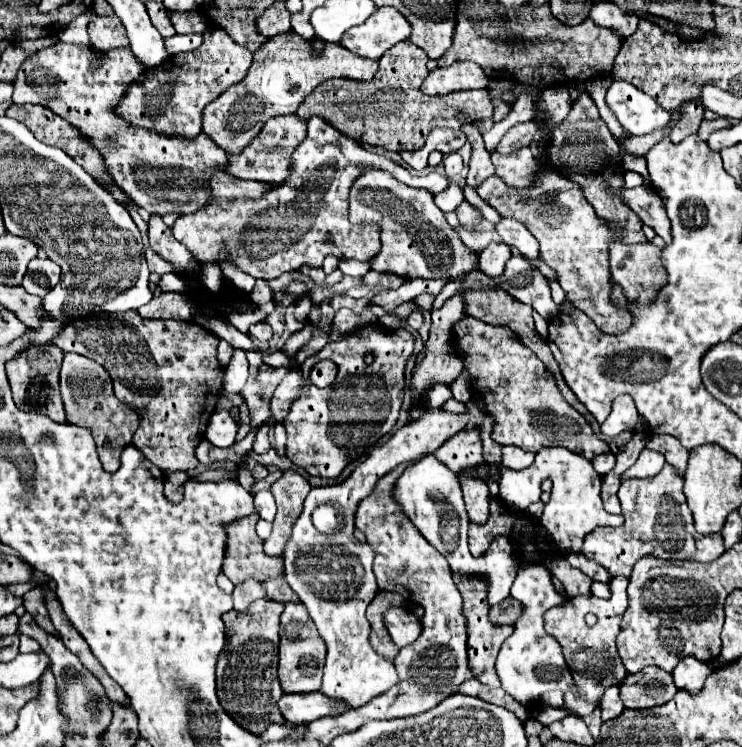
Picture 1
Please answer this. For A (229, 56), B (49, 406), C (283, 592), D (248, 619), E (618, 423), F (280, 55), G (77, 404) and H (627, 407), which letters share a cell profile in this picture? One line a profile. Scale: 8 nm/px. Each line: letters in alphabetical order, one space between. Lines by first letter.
A
B
C
D
E H
F
G

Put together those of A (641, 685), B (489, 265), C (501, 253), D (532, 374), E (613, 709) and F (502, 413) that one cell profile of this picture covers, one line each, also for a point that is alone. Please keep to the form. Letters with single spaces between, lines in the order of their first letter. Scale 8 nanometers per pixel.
A
B C
D F
E

